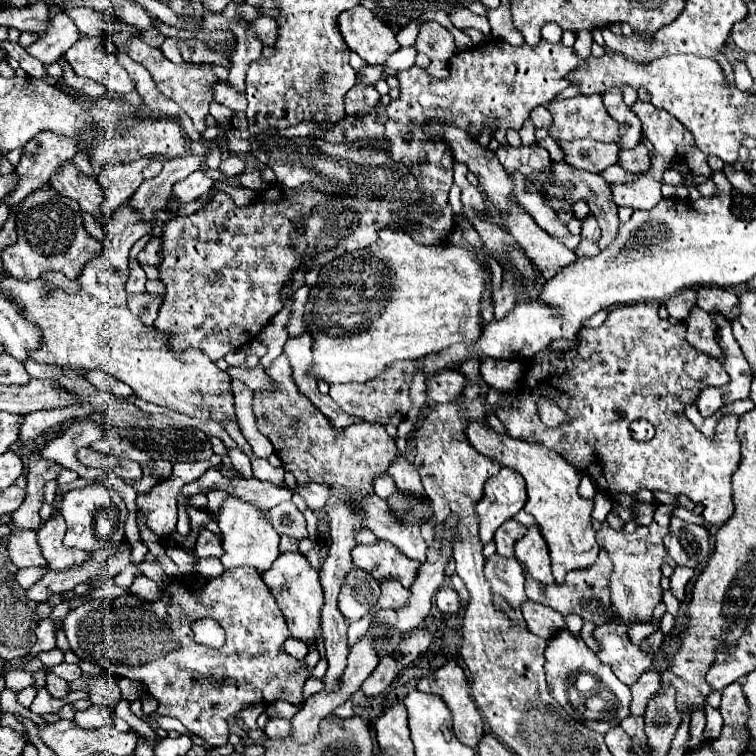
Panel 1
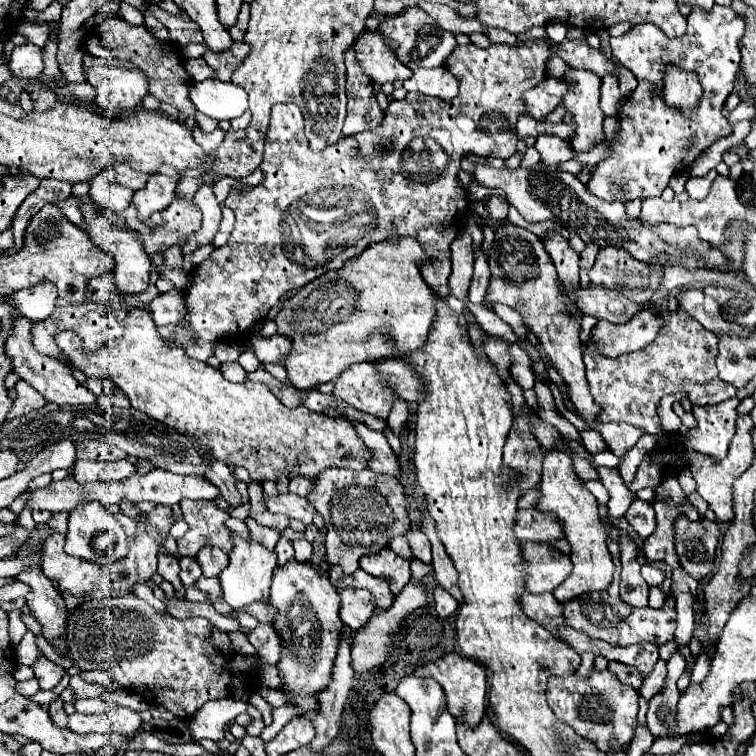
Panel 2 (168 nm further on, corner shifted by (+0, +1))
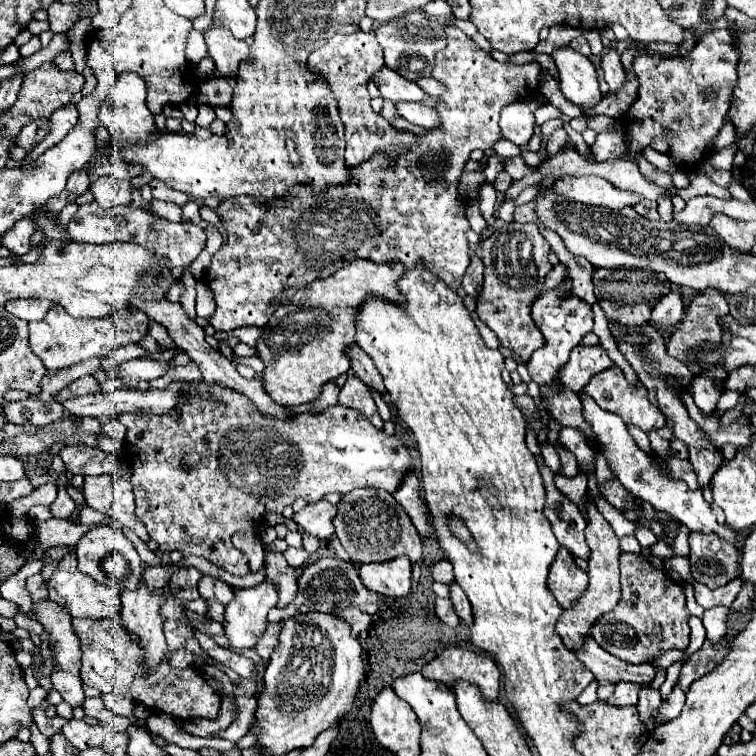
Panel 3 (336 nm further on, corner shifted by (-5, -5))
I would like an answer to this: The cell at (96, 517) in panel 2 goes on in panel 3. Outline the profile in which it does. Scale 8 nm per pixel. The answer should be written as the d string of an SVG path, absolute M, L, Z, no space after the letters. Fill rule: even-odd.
M107 524L95 526L81 536L77 544L77 566L97 582L119 586L121 590L137 588L141 578L141 560L131 540L123 534L123 530L115 530ZM109 552L119 552L127 560L127 576L117 582L113 582L105 572L105 556Z

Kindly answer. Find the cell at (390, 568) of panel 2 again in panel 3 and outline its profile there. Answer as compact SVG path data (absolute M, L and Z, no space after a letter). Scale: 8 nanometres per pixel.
M393 558L381 564L361 564L361 582L387 598L403 598L411 588L411 562L409 558Z

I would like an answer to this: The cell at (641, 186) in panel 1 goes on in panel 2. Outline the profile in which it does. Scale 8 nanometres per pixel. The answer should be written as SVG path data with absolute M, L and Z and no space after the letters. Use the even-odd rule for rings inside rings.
M716 4L710 12L692 10L688 16L688 30L680 40L668 40L654 24L640 24L620 38L610 38L614 58L638 78L638 86L622 102L618 112L620 130L618 138L610 140L610 156L590 172L590 180L586 184L590 194L606 202L660 196L674 174L686 170L718 138L730 136L732 128L722 114L722 106L740 72L738 42L742 34L744 20L736 16L732 8ZM668 64L698 74L704 92L692 120L680 116L676 108L668 108L664 98L654 94L654 86L664 84L664 68Z

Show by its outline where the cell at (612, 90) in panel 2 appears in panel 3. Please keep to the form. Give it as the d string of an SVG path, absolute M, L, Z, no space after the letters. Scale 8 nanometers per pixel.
M611 50L609 54L603 56L601 60L601 68L605 72L605 80L609 84L609 92L617 92L619 88L625 86L625 82L617 80L617 74L621 72L621 60L619 60L619 54L615 50Z

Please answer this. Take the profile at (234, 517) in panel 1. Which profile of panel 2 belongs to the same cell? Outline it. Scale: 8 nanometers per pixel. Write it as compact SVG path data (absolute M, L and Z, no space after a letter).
M232 534L232 538L234 538L234 550L230 554L230 564L220 574L220 586L222 586L222 592L224 592L224 600L234 610L242 610L248 604L262 602L268 596L272 572L276 568L276 554L274 554L274 550L268 550L262 544L244 542L236 534Z

